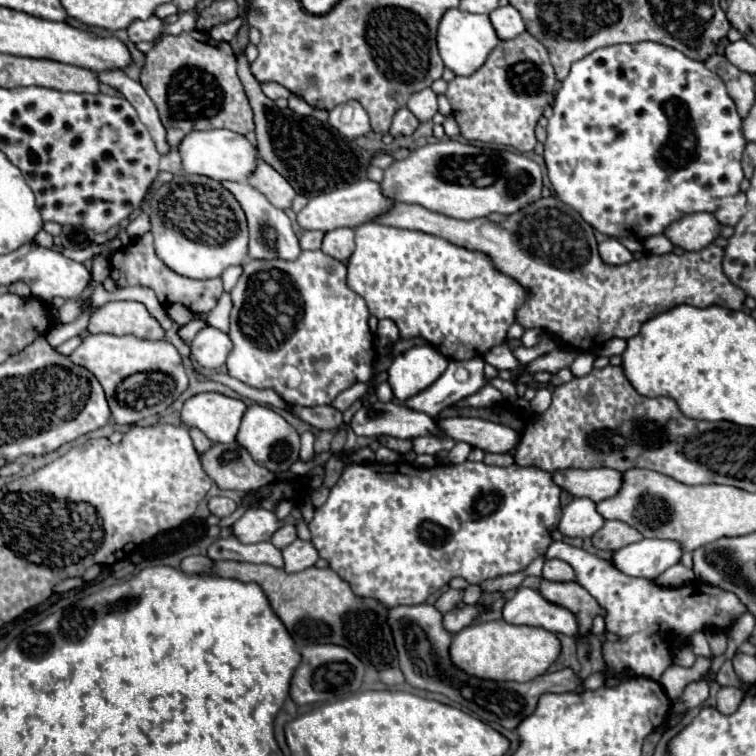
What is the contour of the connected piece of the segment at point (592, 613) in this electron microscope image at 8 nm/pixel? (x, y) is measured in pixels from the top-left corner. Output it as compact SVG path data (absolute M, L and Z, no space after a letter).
M541 580L539 592L549 600L555 602L579 618L579 636L585 636L591 630L595 616L605 616L605 610L597 604L597 600L579 584L579 582L549 582Z

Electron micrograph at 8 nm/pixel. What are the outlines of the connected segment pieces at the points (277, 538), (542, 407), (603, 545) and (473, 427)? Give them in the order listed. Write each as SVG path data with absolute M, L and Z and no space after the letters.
M285 522L285 526L283 528L279 528L275 534L273 534L273 538L271 538L271 542L277 546L277 548L285 548L285 546L289 546L293 540L297 540L297 530L295 530L295 526L293 526L293 522Z
M548 387L537 389L535 397L530 401L531 408L536 414L541 414L549 408L552 402L552 392Z
M607 520L605 526L593 536L593 544L601 550L619 550L627 544L643 540L641 532L621 520Z
M435 418L437 428L457 442L467 442L483 452L505 454L519 444L519 434L503 424L479 418Z

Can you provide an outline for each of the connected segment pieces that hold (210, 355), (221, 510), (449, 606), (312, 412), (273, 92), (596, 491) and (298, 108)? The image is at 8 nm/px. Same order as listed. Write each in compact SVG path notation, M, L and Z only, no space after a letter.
M209 326L193 338L191 356L199 362L201 368L215 370L225 364L231 348L233 348L233 344L231 344L229 336L217 328Z
M211 498L209 500L209 510L215 514L215 516L219 516L219 518L223 518L223 516L231 516L233 512L235 512L235 508L237 508L237 502L235 500L231 500L231 498Z
M449 588L449 590L435 602L435 608L445 614L445 612L453 610L461 600L463 600L463 590L451 590L451 588Z
M289 406L291 412L301 418L303 422L311 424L317 430L331 430L337 428L341 420L341 412L333 406L317 406L317 408L305 408L305 406Z
M263 82L262 90L269 96L269 98L289 98L291 96L291 92L287 90L287 88L283 88L283 86L279 86L277 82Z
M593 468L593 470L557 470L553 480L557 486L567 490L573 496L585 496L593 502L607 500L615 496L621 488L621 472L613 468Z
M291 96L291 98L289 98L289 108L291 108L293 112L301 114L301 116L309 116L309 114L313 112L313 108L311 108L305 100L301 100L299 96Z

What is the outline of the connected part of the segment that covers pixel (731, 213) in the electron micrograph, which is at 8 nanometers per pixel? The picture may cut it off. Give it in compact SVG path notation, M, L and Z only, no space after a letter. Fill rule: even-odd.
M737 192L733 196L725 196L721 200L717 200L717 212L713 212L713 216L717 218L717 222L721 226L735 226L743 214L745 208L745 194Z

